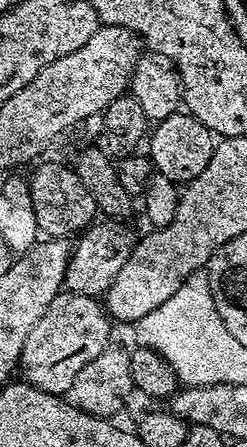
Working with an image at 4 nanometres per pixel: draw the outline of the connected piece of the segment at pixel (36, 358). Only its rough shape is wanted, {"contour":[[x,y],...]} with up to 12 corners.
{"contour":[[56,294],[26,336],[23,381],[67,395],[108,347],[96,298]]}

